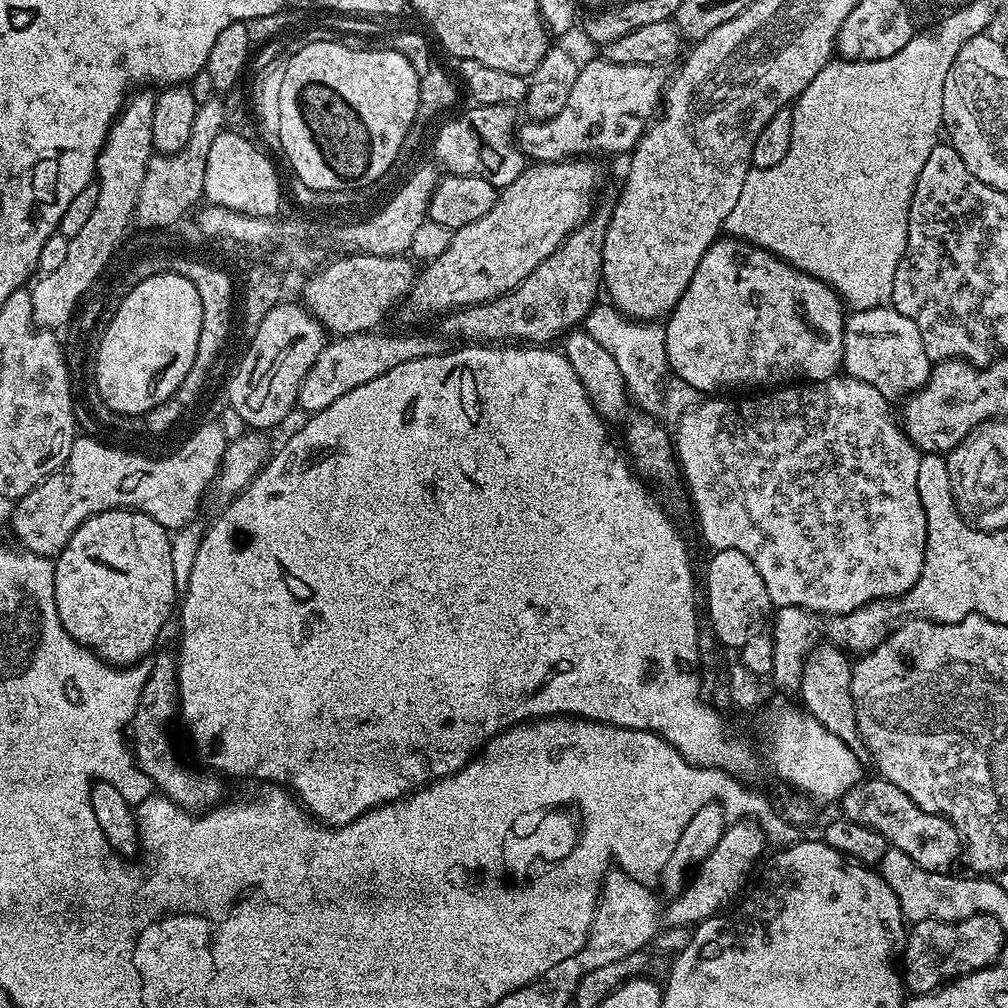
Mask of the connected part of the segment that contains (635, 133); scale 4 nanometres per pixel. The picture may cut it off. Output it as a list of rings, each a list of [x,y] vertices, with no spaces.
[[[603,58],[585,63],[570,89],[570,98],[566,98],[566,106],[549,120],[521,123],[516,143],[529,161],[541,164],[596,154],[592,152],[631,153],[661,107],[666,87],[664,70],[658,64],[611,64]]]

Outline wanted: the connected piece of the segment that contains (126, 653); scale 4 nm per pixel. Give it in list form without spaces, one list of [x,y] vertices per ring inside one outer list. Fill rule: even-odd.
[[[132,508],[106,510],[82,522],[54,560],[54,596],[62,626],[66,626],[79,644],[92,649],[107,664],[127,666],[143,661],[144,655],[155,646],[164,623],[171,616],[173,619],[178,604],[171,546],[169,529]]]

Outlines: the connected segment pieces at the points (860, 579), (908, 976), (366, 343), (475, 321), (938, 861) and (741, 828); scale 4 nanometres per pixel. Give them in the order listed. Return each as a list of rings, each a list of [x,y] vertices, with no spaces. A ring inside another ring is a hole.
[[[837,374],[831,376],[828,380],[817,380],[811,385],[812,388],[808,392],[808,400],[804,400],[802,393],[796,389],[796,386],[780,386],[769,396],[760,396],[764,394],[748,394],[745,400],[712,400],[716,398],[704,398],[696,405],[695,408],[689,409],[682,415],[680,421],[674,425],[674,447],[675,456],[678,461],[679,471],[682,473],[682,480],[688,483],[688,488],[692,491],[692,504],[696,507],[696,520],[700,523],[700,532],[704,535],[704,540],[709,544],[709,549],[721,552],[722,550],[742,550],[742,554],[746,554],[746,558],[750,558],[750,562],[754,562],[754,566],[758,566],[758,574],[762,574],[762,582],[766,582],[766,594],[770,594],[770,602],[777,609],[782,608],[807,608],[813,614],[821,614],[820,612],[828,612],[829,617],[845,616],[848,612],[858,610],[867,604],[873,604],[875,600],[890,600],[905,596],[912,587],[918,582],[918,578],[922,574],[922,566],[924,565],[924,555],[926,554],[926,538],[928,537],[928,523],[926,522],[926,510],[922,506],[922,498],[918,494],[918,462],[921,458],[921,451],[913,444],[912,440],[904,433],[903,427],[892,417],[890,402],[878,390],[874,390],[874,386],[870,386],[870,382],[862,382],[858,378],[847,374]]]
[[[989,916],[965,920],[918,920],[911,925],[902,957],[902,979],[909,993],[934,992],[958,976],[989,968],[1006,947],[1006,930]]]
[[[380,331],[359,332],[325,343],[322,354],[318,354],[314,366],[306,370],[306,378],[302,378],[302,386],[298,390],[298,404],[301,409],[305,408],[305,413],[326,410],[326,406],[330,406],[330,402],[338,402],[342,394],[386,374],[386,370],[394,370],[394,366],[402,366],[402,362],[441,356],[446,351],[445,337],[440,334],[426,337],[391,336],[388,332]]]
[[[593,215],[581,228],[577,228],[565,238],[556,252],[550,254],[550,258],[538,262],[534,271],[513,292],[487,300],[484,304],[470,304],[466,308],[458,308],[447,313],[439,321],[441,322],[439,331],[448,338],[461,336],[464,339],[461,341],[464,342],[531,342],[533,345],[540,346],[545,342],[552,342],[556,335],[559,337],[567,330],[575,329],[597,305],[596,295],[599,292],[601,295],[602,292],[600,271],[602,270],[604,232],[607,228],[607,215]]]
[[[883,778],[875,779],[861,779],[859,784],[850,786],[850,790],[846,790],[846,794],[840,797],[838,807],[844,811],[841,812],[843,819],[858,822],[870,830],[878,830],[878,834],[882,834],[882,838],[886,838],[888,847],[902,850],[902,854],[906,854],[906,858],[914,858],[914,862],[918,862],[918,866],[935,872],[948,872],[951,864],[959,856],[961,859],[962,856],[962,841],[958,830],[945,816],[930,814],[926,810],[922,810],[922,806],[918,806],[918,802],[914,802],[914,798],[910,798],[910,794],[902,794],[902,790],[898,790],[898,786],[894,786],[894,782]]]
[[[740,820],[737,824],[729,823],[718,846],[714,846],[712,853],[699,864],[679,893],[669,899],[672,900],[668,904],[669,922],[695,926],[701,920],[717,915],[727,905],[724,903],[735,894],[736,887],[747,878],[748,871],[757,867],[758,861],[765,855],[764,848],[766,849],[766,837],[759,823],[752,821],[751,824],[748,820]]]

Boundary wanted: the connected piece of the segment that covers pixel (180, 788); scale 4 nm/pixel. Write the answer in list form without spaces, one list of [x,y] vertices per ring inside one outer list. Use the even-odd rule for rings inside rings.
[[[160,656],[151,661],[146,686],[142,690],[142,698],[138,702],[138,710],[130,725],[130,747],[135,755],[136,763],[151,778],[153,785],[163,795],[168,796],[180,808],[191,813],[203,813],[217,807],[221,803],[219,775],[211,771],[199,772],[188,764],[183,764],[172,749],[172,740],[168,737],[168,723],[178,716],[178,689],[176,686],[177,657]]]

